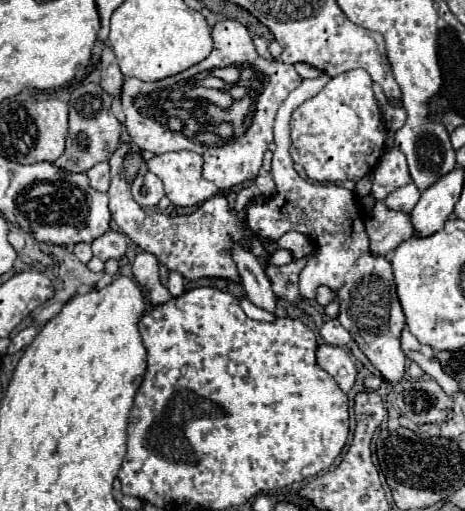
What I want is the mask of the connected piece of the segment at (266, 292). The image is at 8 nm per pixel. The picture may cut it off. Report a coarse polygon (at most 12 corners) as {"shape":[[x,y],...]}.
{"shape":[[233,243],[247,299],[275,313],[277,297],[259,259]]}

